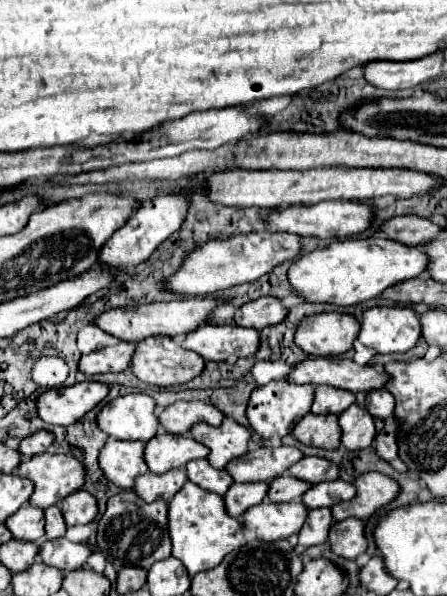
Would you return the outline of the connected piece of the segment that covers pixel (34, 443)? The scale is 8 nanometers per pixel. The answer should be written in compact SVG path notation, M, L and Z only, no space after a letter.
M38 431L38 433L32 433L28 435L26 439L20 441L18 445L18 453L22 455L22 459L28 459L32 455L38 455L38 453L46 453L50 449L54 441L54 435L48 433L48 431Z

